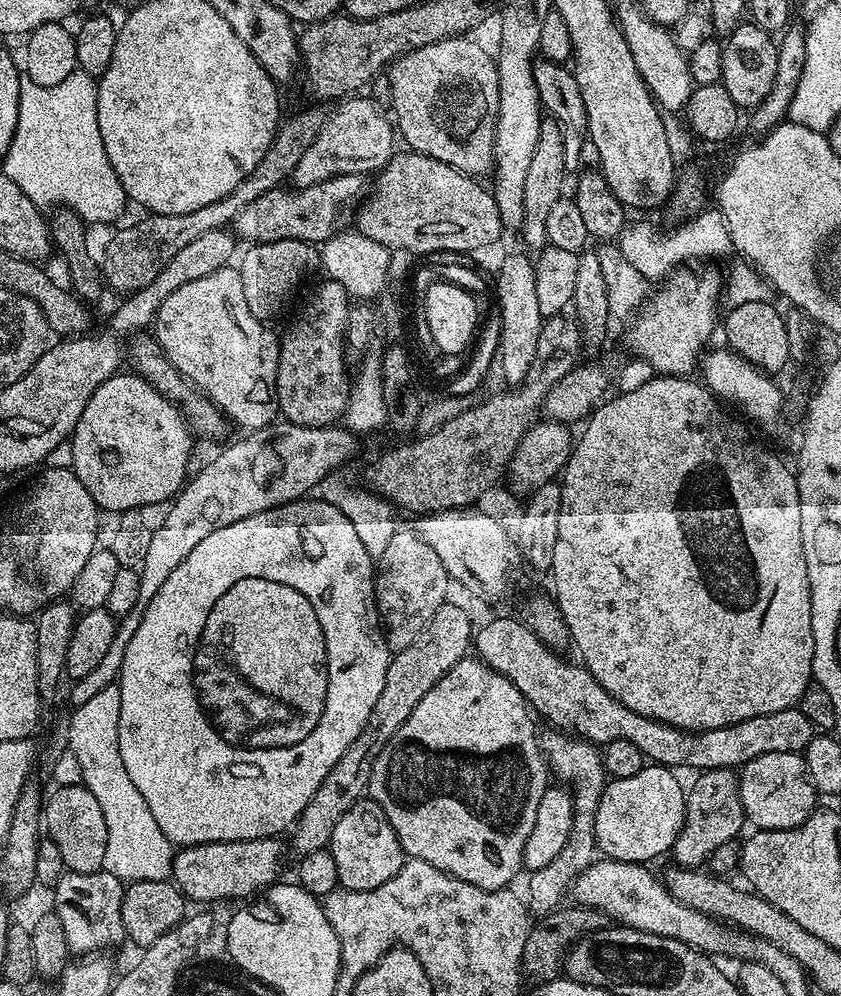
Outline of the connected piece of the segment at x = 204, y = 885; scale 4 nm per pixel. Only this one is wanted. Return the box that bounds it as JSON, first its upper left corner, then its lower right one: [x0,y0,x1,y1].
[171,836,284,900]

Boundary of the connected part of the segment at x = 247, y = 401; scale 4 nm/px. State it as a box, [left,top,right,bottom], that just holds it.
[154,266,280,430]

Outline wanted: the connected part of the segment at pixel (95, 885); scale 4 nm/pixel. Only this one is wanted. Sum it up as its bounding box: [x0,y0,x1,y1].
[54,870,126,954]

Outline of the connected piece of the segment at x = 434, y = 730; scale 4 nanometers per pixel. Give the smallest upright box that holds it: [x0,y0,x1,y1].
[368,658,550,892]

